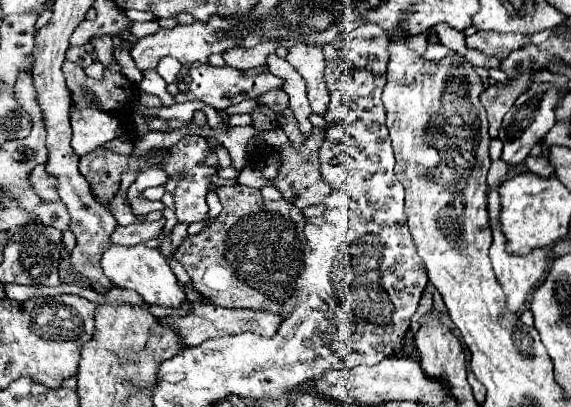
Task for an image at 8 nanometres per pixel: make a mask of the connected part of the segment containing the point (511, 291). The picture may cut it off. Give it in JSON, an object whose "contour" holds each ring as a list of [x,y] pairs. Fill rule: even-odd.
{"contour":[[[492,160],[491,166],[488,171],[488,184],[490,184],[490,192],[488,192],[488,210],[490,216],[490,227],[492,229],[493,241],[492,246],[490,246],[490,260],[492,260],[492,266],[494,266],[494,274],[498,278],[498,282],[502,284],[504,288],[504,294],[506,294],[506,304],[512,312],[520,312],[530,290],[534,286],[538,286],[544,276],[546,276],[546,270],[548,270],[548,252],[538,248],[538,250],[530,250],[530,254],[510,254],[506,250],[506,236],[502,234],[502,228],[500,228],[500,184],[502,180],[506,178],[506,174],[512,170],[514,166],[510,166],[508,162],[502,162],[502,160]]]}

